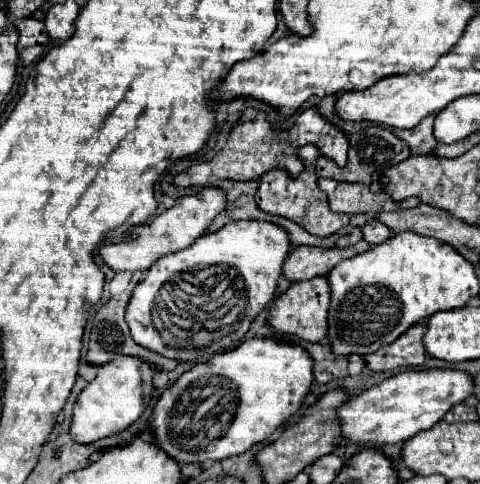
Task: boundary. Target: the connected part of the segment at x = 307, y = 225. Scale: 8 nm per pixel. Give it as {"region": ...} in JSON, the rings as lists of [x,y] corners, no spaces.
{"region":[[[306,145],[304,149],[298,151],[298,155],[306,161],[306,169],[298,177],[290,177],[286,169],[272,169],[272,171],[264,173],[260,177],[260,187],[258,187],[258,193],[256,193],[256,203],[266,213],[282,215],[282,217],[288,217],[288,219],[296,221],[298,225],[302,225],[312,235],[328,237],[328,235],[340,231],[342,227],[346,227],[350,223],[350,217],[348,215],[336,215],[334,211],[330,211],[328,197],[318,187],[316,159],[318,159],[320,153],[316,151],[316,147]]]}

